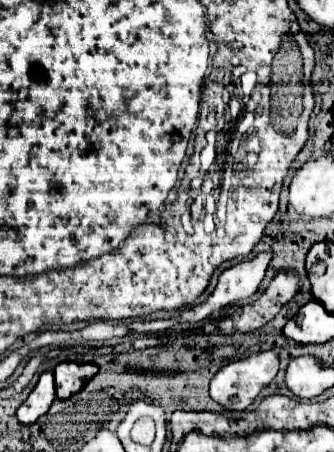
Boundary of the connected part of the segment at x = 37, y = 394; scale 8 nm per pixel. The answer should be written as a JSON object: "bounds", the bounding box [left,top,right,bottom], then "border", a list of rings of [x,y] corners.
{"bounds":[17,370,55,424],"border":[[[45,370],[37,382],[37,386],[31,390],[27,400],[19,406],[17,418],[23,424],[33,424],[39,416],[43,416],[51,402],[55,400],[55,380],[53,380],[53,370]]]}

